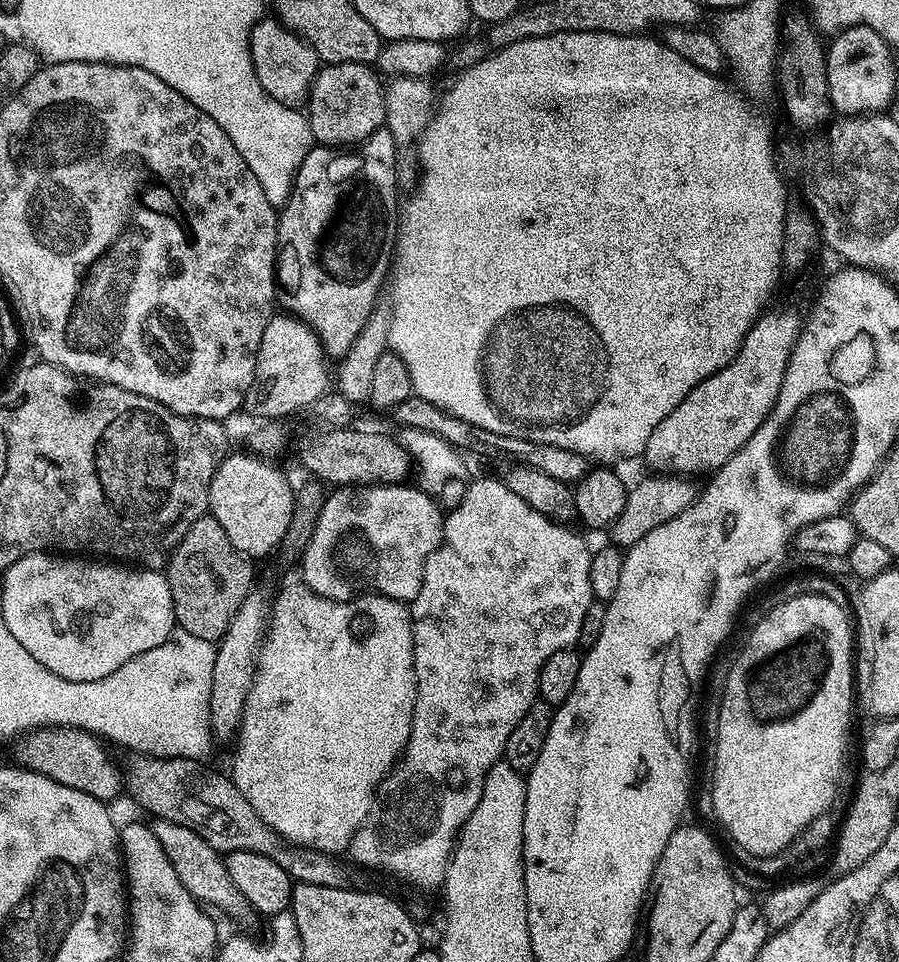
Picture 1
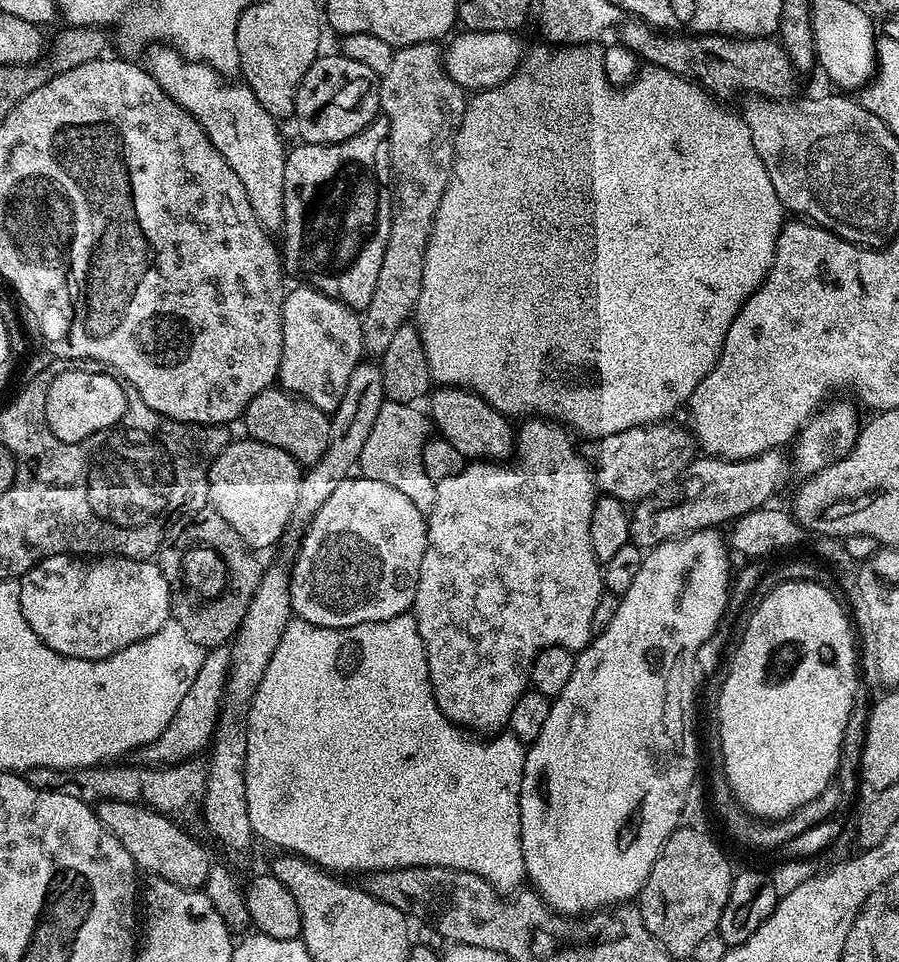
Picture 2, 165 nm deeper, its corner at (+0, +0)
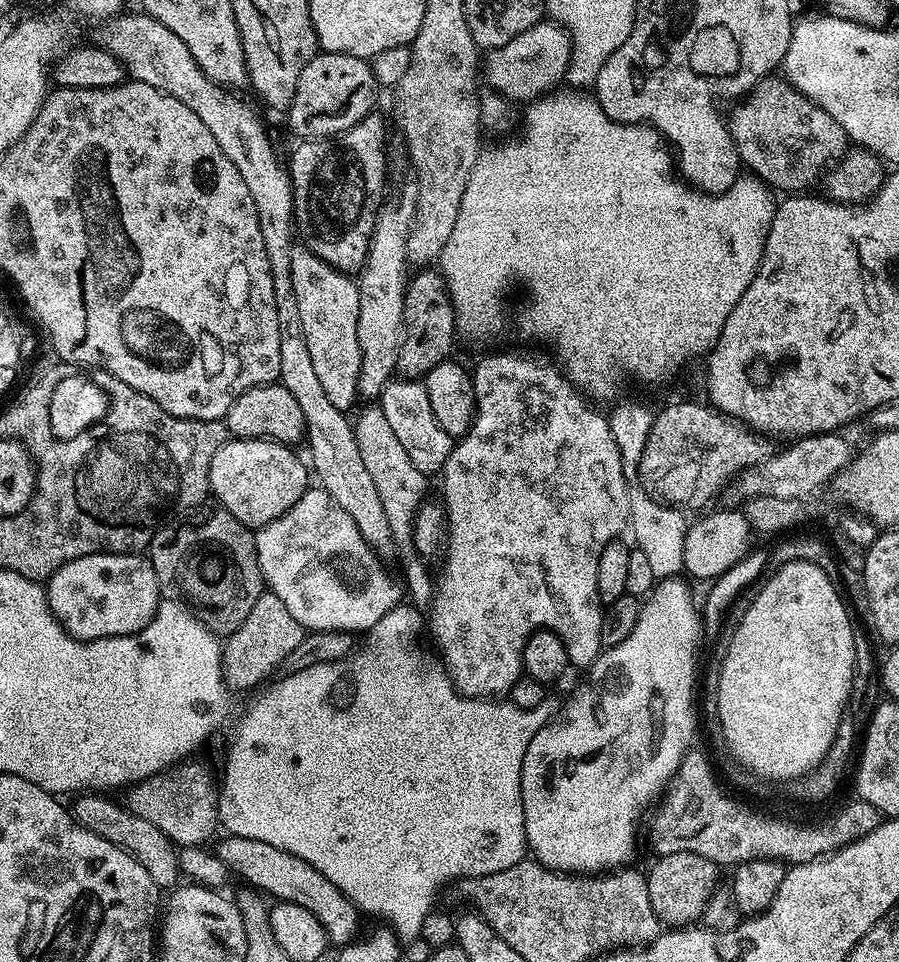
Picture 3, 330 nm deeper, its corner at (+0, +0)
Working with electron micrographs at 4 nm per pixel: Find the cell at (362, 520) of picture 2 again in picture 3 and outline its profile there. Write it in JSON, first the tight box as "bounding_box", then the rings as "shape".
{"bounding_box":[255,486,402,633],"shape":[[[319,486],[309,487],[282,518],[270,522],[255,533],[258,566],[264,575],[267,591],[282,598],[286,610],[298,618],[305,630],[314,632],[367,633],[402,600],[402,584],[380,565],[372,553],[373,545],[364,540],[354,518],[342,510]]]}

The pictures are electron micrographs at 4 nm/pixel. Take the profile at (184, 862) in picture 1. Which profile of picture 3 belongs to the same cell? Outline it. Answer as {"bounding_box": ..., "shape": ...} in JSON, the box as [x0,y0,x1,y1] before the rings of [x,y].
{"bounding_box":[70,795,182,890],"shape":[[[77,795],[73,799],[76,801],[70,804],[70,811],[76,817],[76,821],[86,830],[106,838],[106,842],[114,842],[114,846],[126,850],[138,863],[146,866],[146,874],[154,878],[154,882],[161,890],[171,889],[177,883],[175,880],[181,879],[182,876],[177,845],[172,843],[169,836],[162,834],[162,830],[158,830],[154,822],[146,822],[146,818],[138,818],[138,814],[128,811],[127,807],[121,805],[119,808],[114,801],[107,800],[104,796],[107,795]]]}

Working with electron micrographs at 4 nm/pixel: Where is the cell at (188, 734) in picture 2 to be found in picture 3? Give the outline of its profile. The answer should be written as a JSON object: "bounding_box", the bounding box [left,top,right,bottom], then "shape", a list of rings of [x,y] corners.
{"bounding_box":[222,591,306,688],"shape":[[[265,591],[254,602],[254,607],[250,609],[250,614],[246,614],[246,622],[238,626],[232,635],[227,637],[222,644],[222,676],[227,687],[232,688],[252,688],[255,684],[260,684],[264,680],[267,672],[276,672],[280,663],[304,640],[306,630],[286,610],[282,598],[278,598],[274,593]]]}

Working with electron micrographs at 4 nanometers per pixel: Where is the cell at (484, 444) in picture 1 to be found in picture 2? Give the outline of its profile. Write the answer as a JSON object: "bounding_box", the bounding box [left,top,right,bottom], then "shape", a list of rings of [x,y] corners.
{"bounding_box":[582,422,698,502],"shape":[[[657,422],[655,424],[643,424],[630,430],[622,430],[618,434],[601,436],[593,439],[585,448],[582,455],[588,461],[599,491],[605,496],[613,496],[625,502],[639,502],[648,496],[656,496],[667,484],[675,485],[683,476],[688,465],[698,456],[698,445],[693,433],[687,427],[673,422]]]}

